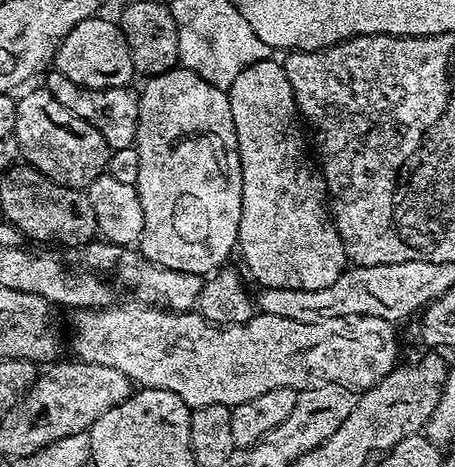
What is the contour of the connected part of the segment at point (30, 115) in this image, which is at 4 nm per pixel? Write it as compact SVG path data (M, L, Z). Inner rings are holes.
M44 86L19 97L16 137L20 143L20 156L44 178L66 188L87 190L99 176L105 175L108 159L113 153L104 135L94 125L74 114L74 110L62 106L62 102L58 102L58 98Z

